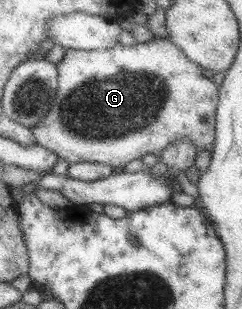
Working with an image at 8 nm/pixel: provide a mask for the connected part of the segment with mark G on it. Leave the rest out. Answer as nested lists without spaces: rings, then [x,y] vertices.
[[[154,38],[152,41],[146,43],[119,44],[108,49],[94,51],[65,49],[63,59],[57,65],[58,70],[60,70],[60,79],[56,102],[53,104],[48,116],[46,116],[46,120],[34,127],[33,131],[40,146],[54,151],[54,153],[69,164],[80,162],[100,163],[102,165],[109,165],[115,170],[120,170],[128,161],[132,161],[132,159],[140,159],[142,156],[148,154],[159,156],[168,145],[176,140],[188,140],[190,144],[194,145],[196,152],[202,150],[211,152],[212,144],[214,144],[215,111],[217,107],[216,85],[214,85],[211,79],[204,77],[202,75],[203,69],[197,63],[190,61],[170,40]]]

